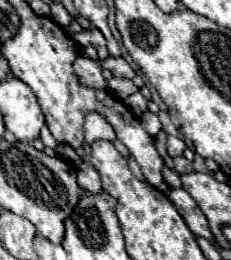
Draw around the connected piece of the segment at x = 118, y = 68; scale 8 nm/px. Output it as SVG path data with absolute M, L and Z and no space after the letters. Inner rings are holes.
M111 57L97 61L102 68L110 70L112 74L116 77L128 78L132 79L135 76L135 72L133 72L133 68L129 66L129 64L122 57Z

